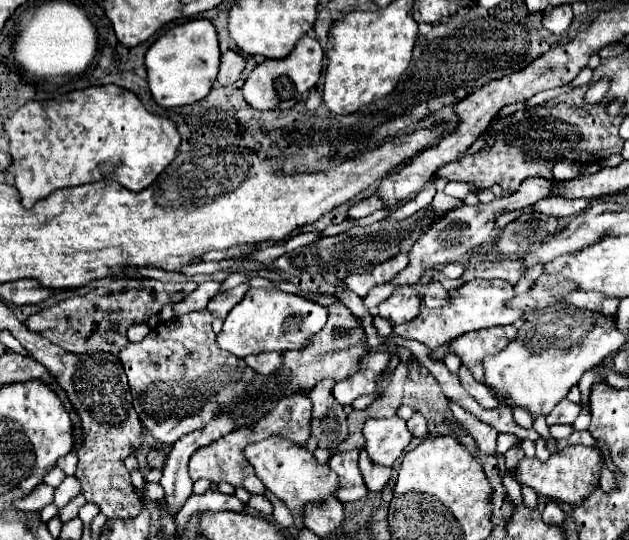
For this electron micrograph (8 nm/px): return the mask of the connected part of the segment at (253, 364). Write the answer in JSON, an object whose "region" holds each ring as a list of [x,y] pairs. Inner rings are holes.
{"region":[[[275,351],[258,353],[258,355],[252,355],[252,357],[246,357],[246,359],[244,359],[244,363],[246,363],[250,369],[254,369],[256,373],[268,375],[268,373],[272,373],[274,369],[278,369],[278,367],[280,367],[282,357],[280,357],[279,352]]]}

